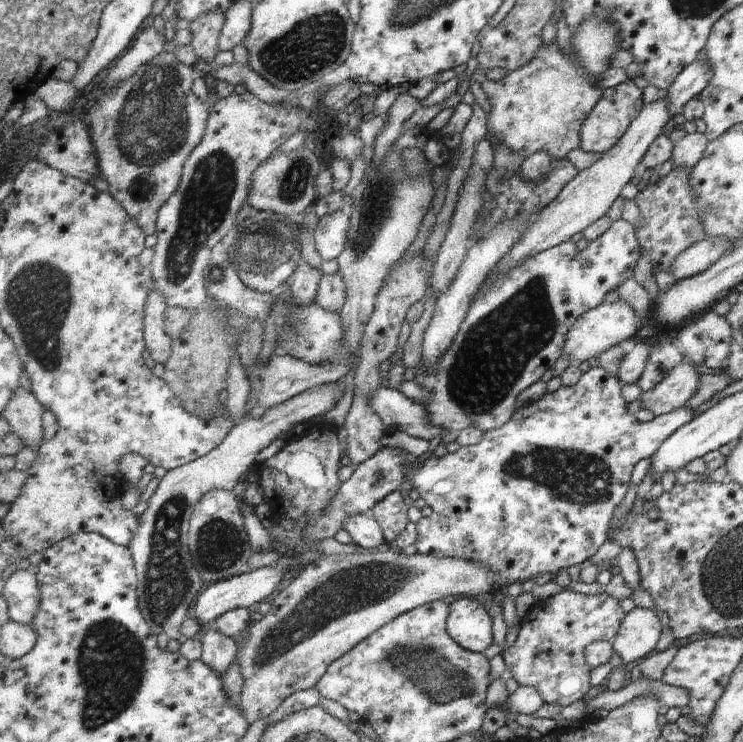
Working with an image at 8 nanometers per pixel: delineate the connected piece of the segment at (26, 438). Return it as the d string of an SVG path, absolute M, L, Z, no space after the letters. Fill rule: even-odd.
M20 388L5 408L3 418L27 448L39 449L44 444L44 408L31 391Z

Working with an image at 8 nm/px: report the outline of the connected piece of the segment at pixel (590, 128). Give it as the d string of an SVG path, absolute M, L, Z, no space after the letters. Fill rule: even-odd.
M629 79L617 87L604 90L604 98L601 98L598 106L587 118L581 132L581 149L584 152L604 154L613 146L616 146L621 138L625 137L633 122L641 114L641 90L635 86L635 82Z

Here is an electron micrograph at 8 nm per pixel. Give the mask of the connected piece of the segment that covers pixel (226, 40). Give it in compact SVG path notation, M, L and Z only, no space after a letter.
M237 1L226 10L226 21L219 41L220 51L231 51L247 38L252 27L252 10L253 5L245 1Z

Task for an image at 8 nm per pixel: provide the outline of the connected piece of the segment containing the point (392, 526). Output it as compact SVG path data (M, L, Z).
M399 491L391 493L383 502L373 507L370 515L381 525L384 537L389 543L394 543L405 530L408 505Z

